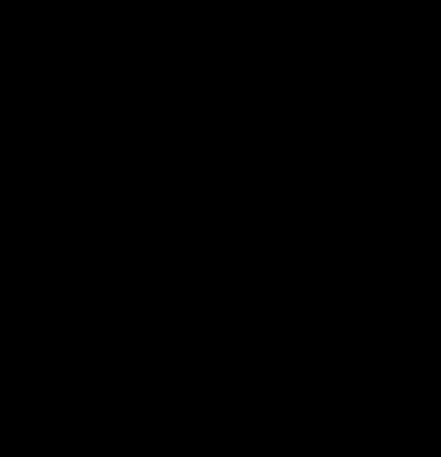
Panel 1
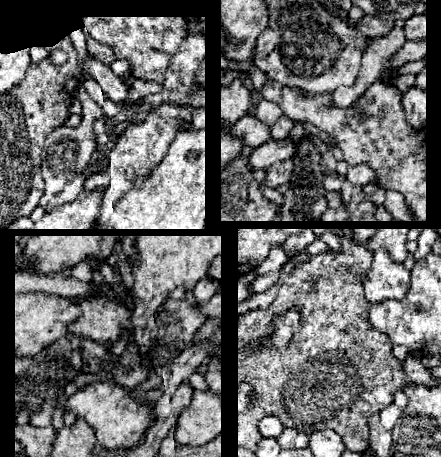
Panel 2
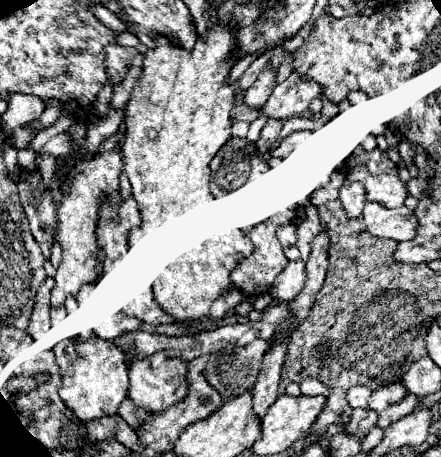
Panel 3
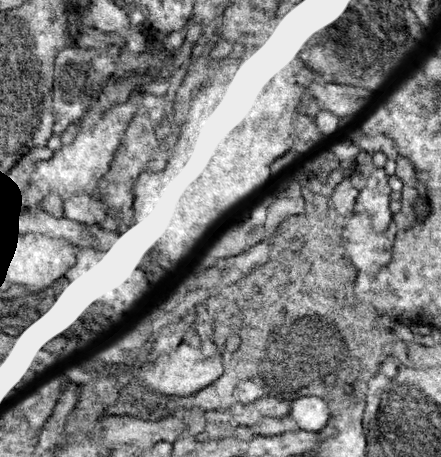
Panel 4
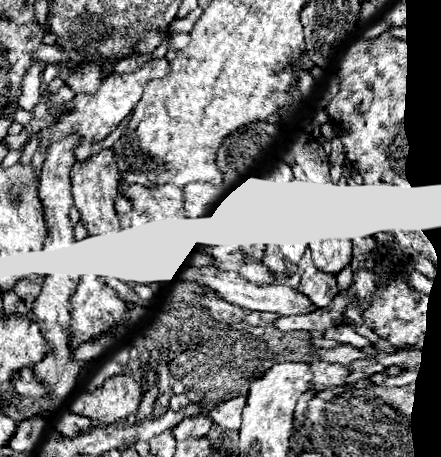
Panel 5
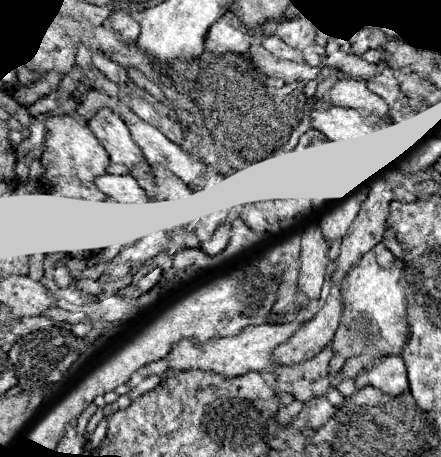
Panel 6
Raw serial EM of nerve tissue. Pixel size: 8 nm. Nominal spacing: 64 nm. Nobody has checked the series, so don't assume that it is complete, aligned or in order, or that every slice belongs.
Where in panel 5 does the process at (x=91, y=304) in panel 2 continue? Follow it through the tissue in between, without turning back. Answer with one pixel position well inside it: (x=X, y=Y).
(x=97, y=309)

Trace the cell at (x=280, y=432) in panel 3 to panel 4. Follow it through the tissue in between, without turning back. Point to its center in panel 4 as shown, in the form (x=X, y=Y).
(x=180, y=373)

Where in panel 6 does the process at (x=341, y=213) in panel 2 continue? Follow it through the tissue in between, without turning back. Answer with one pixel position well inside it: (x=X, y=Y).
(x=124, y=189)

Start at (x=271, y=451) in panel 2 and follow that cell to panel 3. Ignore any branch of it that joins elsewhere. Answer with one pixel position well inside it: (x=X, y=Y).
(x=363, y=420)

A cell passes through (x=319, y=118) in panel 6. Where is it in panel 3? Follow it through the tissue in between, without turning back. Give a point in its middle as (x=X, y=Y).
(x=230, y=430)

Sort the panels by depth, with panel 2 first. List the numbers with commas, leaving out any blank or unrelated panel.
2, 4, 3, 5, 6

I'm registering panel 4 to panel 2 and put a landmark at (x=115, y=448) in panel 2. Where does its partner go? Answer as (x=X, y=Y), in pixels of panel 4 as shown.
(x=92, y=370)

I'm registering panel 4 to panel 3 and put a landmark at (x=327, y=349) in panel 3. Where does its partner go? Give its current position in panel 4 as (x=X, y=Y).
(x=241, y=329)

